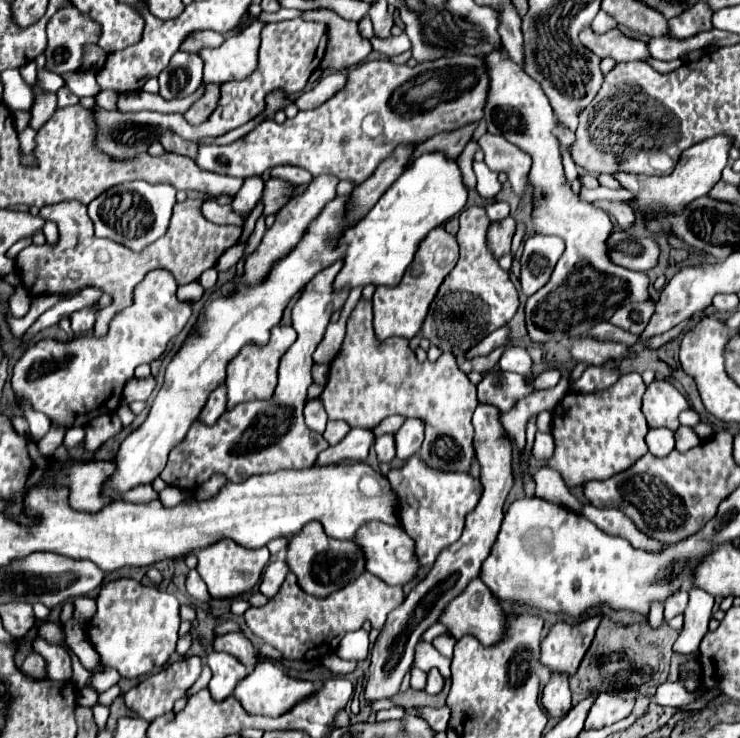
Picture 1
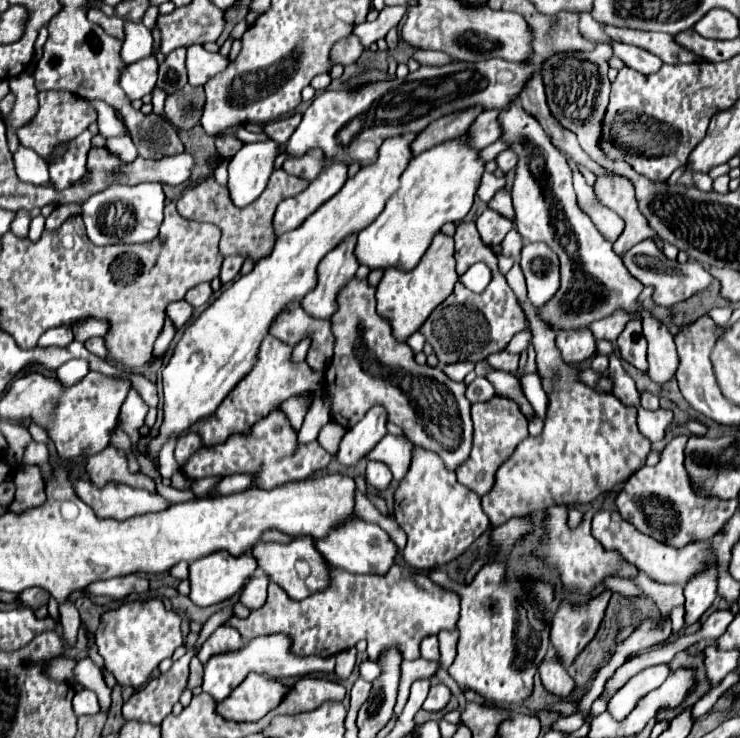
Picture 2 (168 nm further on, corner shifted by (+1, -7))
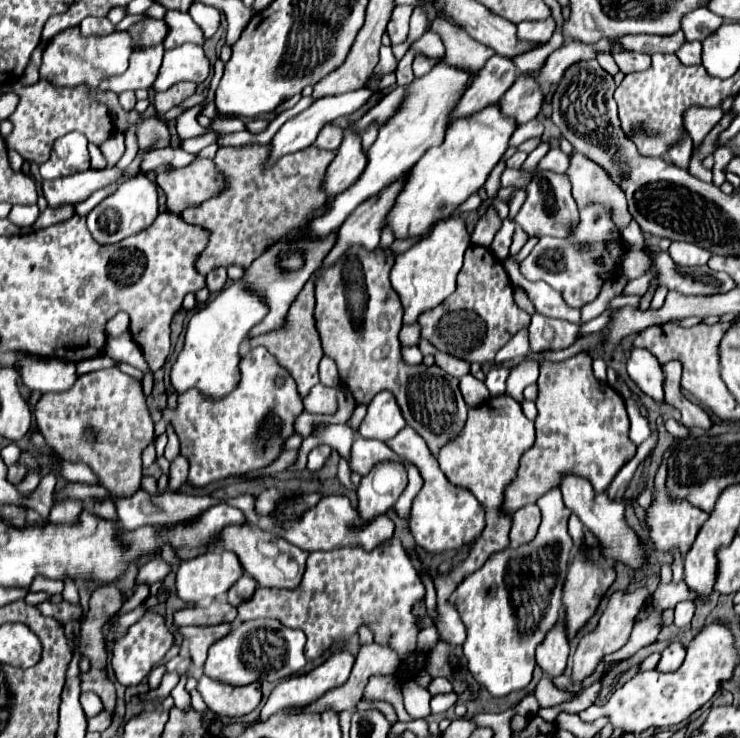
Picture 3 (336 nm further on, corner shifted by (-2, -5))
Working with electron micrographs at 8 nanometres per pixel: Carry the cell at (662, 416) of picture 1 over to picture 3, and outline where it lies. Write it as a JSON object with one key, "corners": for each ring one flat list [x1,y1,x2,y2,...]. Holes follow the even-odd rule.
{"corners":[[629,398,625,400,627,404,627,412,629,412,629,420,631,420,631,430,629,430,629,438,635,446,641,446,649,436,651,436,651,430,649,430,649,424,647,420,641,416,639,412,639,406]]}

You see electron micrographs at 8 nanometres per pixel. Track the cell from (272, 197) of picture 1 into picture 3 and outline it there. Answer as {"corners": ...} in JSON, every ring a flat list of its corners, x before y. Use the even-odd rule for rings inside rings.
{"corners":[[269,144,219,148,215,164,227,176,227,190,221,196,203,202,203,206,189,208,181,214,187,224,201,226,209,232,207,246,195,260,195,270,199,274,209,274,217,266,251,266,251,262,263,252,265,246,287,234,313,208,325,202,327,196,323,180,335,154,335,150,329,152,309,146,299,152,285,154,273,166,267,166]]}

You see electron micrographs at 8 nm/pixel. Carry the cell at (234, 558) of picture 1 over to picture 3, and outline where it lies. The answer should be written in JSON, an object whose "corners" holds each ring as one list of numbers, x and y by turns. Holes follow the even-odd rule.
{"corners":[[225,550,207,552,181,562,175,572,175,594,183,602,217,598,225,594,241,576,243,570,237,562,237,554]]}

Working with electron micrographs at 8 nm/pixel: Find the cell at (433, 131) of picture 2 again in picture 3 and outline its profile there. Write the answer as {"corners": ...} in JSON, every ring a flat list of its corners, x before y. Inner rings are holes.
{"corners":[[495,54,487,60,487,64,477,72,469,90,463,94,461,102,457,102,451,118,463,118,471,112,477,112,489,104,495,104,503,98,503,94,511,88,517,78,517,68,511,58]]}

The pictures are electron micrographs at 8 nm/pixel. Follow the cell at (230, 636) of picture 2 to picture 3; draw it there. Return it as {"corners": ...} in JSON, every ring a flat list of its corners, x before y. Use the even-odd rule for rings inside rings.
{"corners":[[217,624,217,626,181,626,179,634,189,640,189,656,193,662,195,672,199,672,207,658,207,648,217,642,217,638,225,636,229,632,229,624]]}

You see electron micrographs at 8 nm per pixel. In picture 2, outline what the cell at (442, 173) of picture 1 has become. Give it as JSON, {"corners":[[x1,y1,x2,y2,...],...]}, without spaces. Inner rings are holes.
{"corners":[[464,138,442,142,420,156,412,158,396,194,386,202,384,212,370,224,370,228,358,234,356,258,370,270,398,268,408,272,416,268,422,254,428,250,432,238,446,222,460,222,468,214,474,202,474,194,484,172,484,162,478,158,478,150,472,150]]}

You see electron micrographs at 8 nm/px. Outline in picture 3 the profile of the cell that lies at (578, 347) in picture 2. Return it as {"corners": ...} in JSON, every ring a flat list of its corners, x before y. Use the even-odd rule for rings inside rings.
{"corners":[[535,312,531,316,531,324,529,324,531,352,567,348,575,342,577,330,579,330,579,326,573,324,573,322,547,318,547,316]]}

